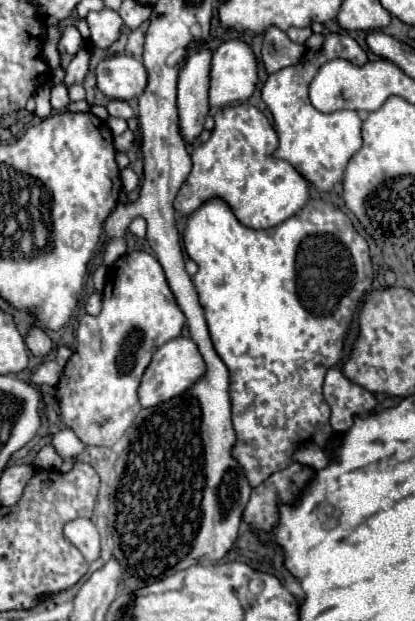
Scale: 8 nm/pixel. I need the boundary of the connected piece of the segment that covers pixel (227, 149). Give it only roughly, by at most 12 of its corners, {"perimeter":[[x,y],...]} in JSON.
{"perimeter":[[250,104],[214,116],[176,210],[220,198],[268,230],[308,200]]}

